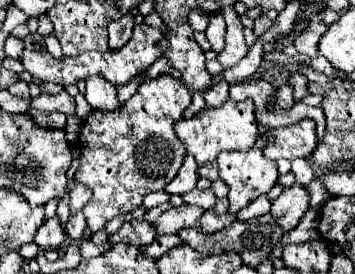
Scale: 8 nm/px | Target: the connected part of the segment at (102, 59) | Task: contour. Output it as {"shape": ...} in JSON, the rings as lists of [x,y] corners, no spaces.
{"shape":[[[138,24],[138,26],[134,26],[132,38],[124,44],[124,48],[120,48],[116,52],[104,52],[104,54],[102,52],[84,52],[76,58],[56,60],[48,52],[34,52],[34,50],[24,48],[20,62],[22,62],[24,70],[28,70],[32,74],[32,78],[40,80],[40,82],[46,80],[46,82],[70,86],[70,84],[76,84],[78,80],[86,80],[88,76],[98,74],[98,76],[104,76],[106,80],[110,80],[114,86],[122,86],[122,84],[128,84],[134,76],[138,76],[144,68],[148,68],[156,58],[160,58],[160,52],[164,52],[164,48],[166,48],[166,36],[158,28]]]}

